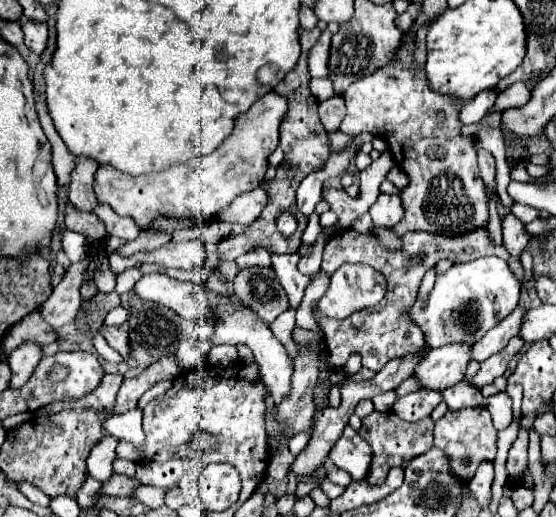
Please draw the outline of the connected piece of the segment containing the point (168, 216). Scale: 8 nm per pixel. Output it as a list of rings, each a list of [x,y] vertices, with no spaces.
[[[270,91],[260,97],[246,113],[234,119],[234,131],[222,145],[202,157],[184,161],[182,165],[172,165],[162,173],[146,173],[142,177],[130,177],[128,173],[118,173],[110,165],[100,165],[96,171],[96,199],[108,203],[116,213],[130,215],[136,219],[140,229],[174,231],[174,223],[192,225],[194,217],[208,226],[214,215],[222,211],[236,195],[256,189],[264,179],[270,153],[278,147],[278,129],[282,117],[286,115],[288,101]]]

